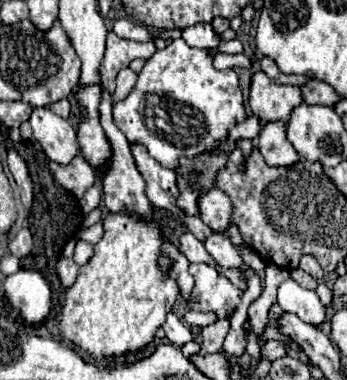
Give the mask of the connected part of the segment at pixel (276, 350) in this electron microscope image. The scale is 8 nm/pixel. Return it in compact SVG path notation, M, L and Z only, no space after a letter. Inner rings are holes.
M269 340L263 348L263 354L269 358L269 360L279 360L287 354L287 348L285 348L285 342L279 342L279 340Z

